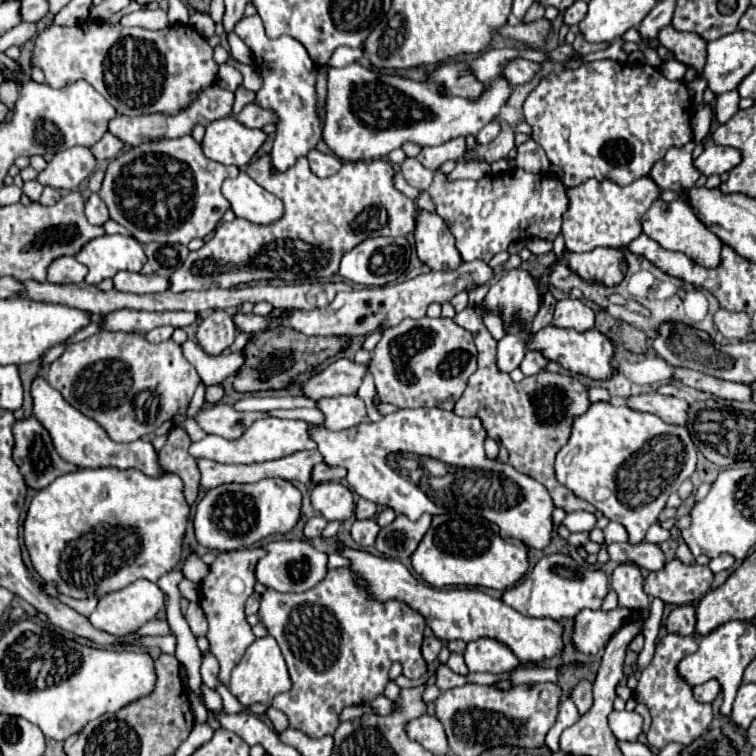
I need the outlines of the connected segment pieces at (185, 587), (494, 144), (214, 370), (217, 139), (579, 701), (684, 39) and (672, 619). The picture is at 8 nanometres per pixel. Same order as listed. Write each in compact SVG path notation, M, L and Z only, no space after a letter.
M183 579L183 581L179 583L179 591L181 591L181 595L187 597L189 601L197 601L197 599L199 599L199 585L193 583L193 581Z
M503 127L501 133L487 145L479 145L475 149L469 149L465 153L465 159L485 159L487 163L493 163L493 161L499 161L499 159L505 159L507 153L515 147L515 133L513 129L509 127Z
M191 339L185 341L181 347L183 347L183 355L197 369L205 387L223 383L223 379L233 375L245 361L243 353L231 353L227 357L223 357L223 355L211 357L207 353L203 353L203 349L199 349L199 345Z
M233 115L207 125L201 141L203 155L223 165L243 167L251 161L267 135L261 129L243 127Z
M587 679L579 681L579 683L573 687L573 691L571 691L571 699L573 699L573 703L577 705L579 713L587 713L587 709L589 709L591 703L593 703L591 683L589 683Z
M665 25L659 35L659 43L663 43L669 51L673 51L675 59L685 63L687 67L693 67L701 73L705 63L705 47L707 43L699 37L699 33L683 33L673 29L673 25Z
M693 605L675 607L665 621L667 631L677 633L677 635L693 635L695 623L697 623L697 619L695 619L695 607Z

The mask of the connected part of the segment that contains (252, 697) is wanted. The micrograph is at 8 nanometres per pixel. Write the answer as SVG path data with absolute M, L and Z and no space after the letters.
M271 635L263 639L255 639L255 643L245 651L243 659L233 669L229 691L239 699L243 707L249 707L253 703L271 703L275 695L285 693L287 689L291 689L291 679L277 641Z

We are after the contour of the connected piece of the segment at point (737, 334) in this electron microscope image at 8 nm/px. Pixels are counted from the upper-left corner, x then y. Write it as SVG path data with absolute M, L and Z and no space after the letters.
M719 309L715 313L715 327L725 339L745 339L751 331L751 317L747 313L731 313L727 309Z

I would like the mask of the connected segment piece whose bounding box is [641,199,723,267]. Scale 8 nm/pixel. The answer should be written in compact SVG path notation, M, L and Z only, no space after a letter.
M657 199L651 205L651 209L643 215L641 223L643 223L643 233L647 237L655 239L657 243L661 243L665 249L685 253L697 265L703 265L703 267L715 267L715 265L719 265L723 241L715 233L711 233L699 221L699 217L695 215L695 211L687 203L683 203L683 201L671 201L671 203L667 203L663 199Z

